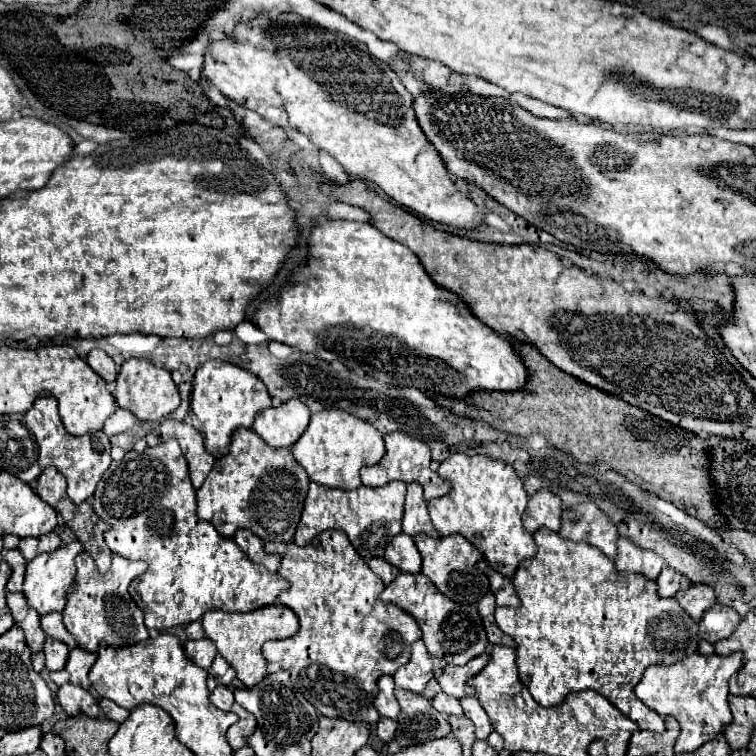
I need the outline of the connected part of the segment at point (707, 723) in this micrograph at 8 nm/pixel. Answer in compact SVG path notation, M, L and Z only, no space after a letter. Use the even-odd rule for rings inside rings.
M693 653L691 657L663 667L647 667L641 683L635 687L635 695L641 703L649 709L659 713L661 717L675 717L681 725L681 735L675 743L675 753L693 753L703 743L711 741L719 733L731 725L731 711L729 711L729 677L739 671L743 661L741 653L733 653L729 657L721 655L699 655Z

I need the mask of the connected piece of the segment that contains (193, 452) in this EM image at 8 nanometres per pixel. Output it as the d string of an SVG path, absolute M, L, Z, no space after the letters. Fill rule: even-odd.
M165 419L147 435L147 445L155 447L167 439L177 439L177 443L179 443L179 447L189 463L191 483L195 489L199 489L215 463L215 459L205 451L201 433L195 427L187 425L185 421Z

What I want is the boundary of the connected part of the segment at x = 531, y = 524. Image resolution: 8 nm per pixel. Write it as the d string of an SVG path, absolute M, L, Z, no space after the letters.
M537 491L525 509L523 527L527 533L535 533L539 527L557 533L561 527L561 499L551 491Z

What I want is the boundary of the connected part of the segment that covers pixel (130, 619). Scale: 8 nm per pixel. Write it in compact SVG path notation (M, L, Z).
M83 551L75 559L77 575L71 591L67 593L67 603L63 609L63 623L67 631L77 639L81 649L97 653L99 643L107 641L111 647L125 647L149 637L147 627L143 625L143 611L131 601L127 587L129 583L147 571L147 563L129 561L121 555L113 555L111 569L101 575L93 563L93 559Z

